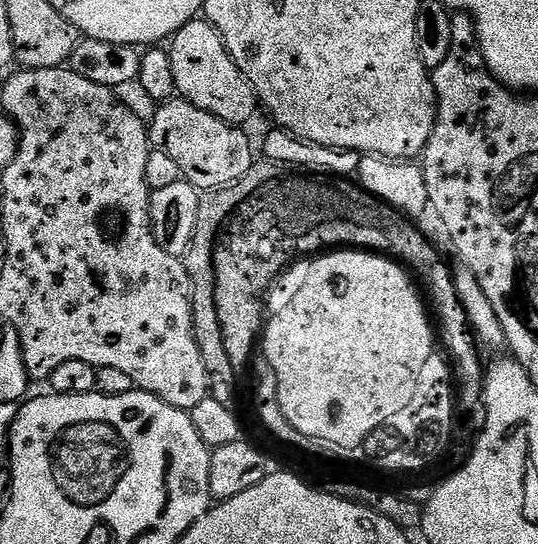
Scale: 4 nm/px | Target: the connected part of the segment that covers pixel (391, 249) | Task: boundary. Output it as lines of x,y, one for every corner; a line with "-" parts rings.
286,176
286,177
283,177
281,180
266,183
264,186
261,186
260,190
251,194
249,196
249,198
247,200
245,200
242,204
240,204
238,206
238,208
236,209
236,211
234,213
232,213
230,217
228,217
228,221
225,222
224,228
223,228
223,230
221,230
219,238
216,239
216,251
214,252
214,276
216,277
216,287
214,288
214,296
216,297
216,303
218,304
218,324
222,324
222,341
225,342
225,344
226,344
226,353
228,355
230,355
230,364
234,364
234,372
238,376
240,376
240,375
244,374
244,370
247,371
249,369
250,363
253,359
254,351
257,349
257,346
258,346
258,339
261,337
261,334
262,334
262,327
265,325
265,322
266,322
266,313
264,314
264,306
262,303
260,303
260,293
262,293
263,290
266,289
267,286
271,284
272,277
274,277
275,274
278,273
279,270
282,269
283,266
286,265
287,262
291,260
291,258
296,258
299,256
299,254
308,254
307,256
316,256
316,255
319,255
321,253
321,251
323,251
325,248
359,248
365,252
375,252
381,256
387,256
387,257
399,262
401,266
403,266
403,267
407,268
409,271
411,271
411,273
414,275
415,281
418,283
419,289
421,291
423,291
423,293
426,295
427,301
430,303
431,309
434,311
434,314
435,314
434,309
436,309
436,314
438,317
440,317
440,326
439,326
439,322
438,322
439,345
440,346
444,345
445,348
448,349
450,353
452,353
453,359
451,358
451,361
454,363
455,373
457,374
457,373
461,372
461,370
464,370
463,378
472,378
472,374
476,374
476,363
477,363
477,362
472,362
472,354
481,355
482,347
481,347
480,343
476,341
476,334
475,334
475,332
472,331
472,325
470,324
470,320
466,316
466,308
462,308
462,300
458,300
458,291
456,291
454,288
454,276
452,275
453,267
451,265
447,266
447,264
444,263
444,258
442,255
439,254
438,251
436,251
435,244
432,243
431,240
428,239
427,236
424,235
423,232
420,231
419,228
416,227
414,223
412,223
415,221
413,221
413,219
411,217
409,217
409,215
401,214
399,210
396,210
390,204
386,204
384,201
382,201
381,198
375,198
375,196
373,194
371,194
371,192
369,190
364,189
363,186
357,184
355,181
349,180
347,177
344,177
344,176
308,176
308,177
312,177
312,178
287,178
287,176

